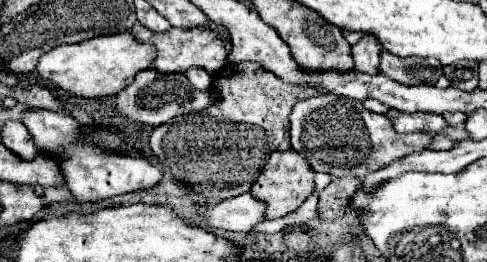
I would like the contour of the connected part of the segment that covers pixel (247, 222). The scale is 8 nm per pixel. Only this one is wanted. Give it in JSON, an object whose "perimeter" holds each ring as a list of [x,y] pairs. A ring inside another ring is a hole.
{"perimeter":[[[248,191],[238,197],[226,199],[214,207],[208,207],[206,221],[210,227],[216,229],[250,233],[258,223],[264,221],[264,211],[266,205]]]}

